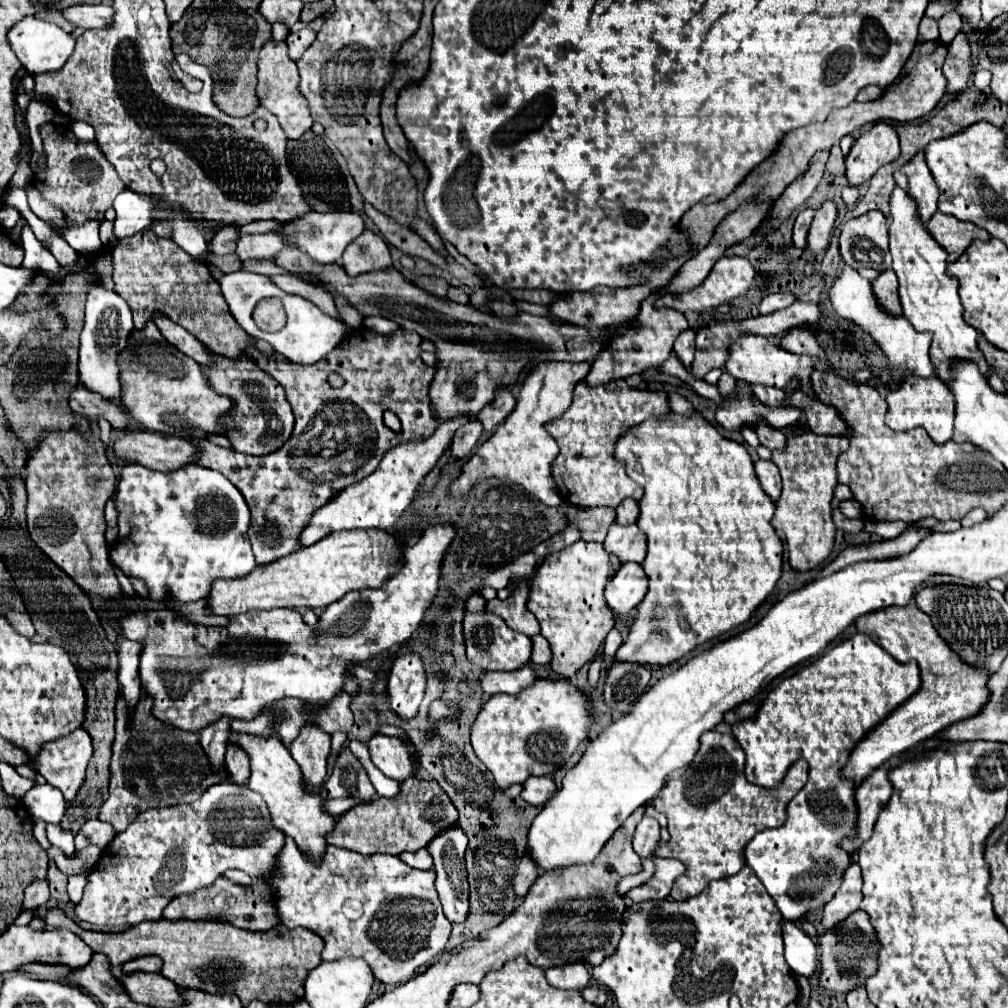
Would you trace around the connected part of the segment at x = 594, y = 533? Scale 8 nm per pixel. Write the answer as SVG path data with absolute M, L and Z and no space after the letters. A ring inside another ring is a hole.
M561 503L559 509L563 513L569 511L569 515L573 515L573 519L577 519L577 527L581 527L585 541L603 543L609 527L615 523L615 509L609 509L609 507L577 509L577 507L569 507L567 503Z

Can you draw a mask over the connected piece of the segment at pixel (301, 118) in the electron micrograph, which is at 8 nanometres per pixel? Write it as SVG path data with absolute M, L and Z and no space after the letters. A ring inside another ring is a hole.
M273 39L265 41L259 53L257 61L257 97L265 109L269 109L281 123L283 131L287 133L289 139L301 139L305 131L311 129L313 119L309 115L309 107L305 107L303 95L297 91L299 75L297 75L297 63L287 57L287 45L285 41L275 43Z

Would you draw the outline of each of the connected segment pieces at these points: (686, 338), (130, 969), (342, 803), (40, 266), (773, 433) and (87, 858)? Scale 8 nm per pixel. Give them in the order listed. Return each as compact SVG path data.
M687 329L677 337L675 343L675 355L679 357L679 361L683 363L683 367L689 371L691 363L693 363L693 355L695 355L695 331Z
M141 957L141 959L133 959L129 963L125 963L121 969L125 975L135 973L135 971L145 971L145 973L159 973L163 967L161 959L157 957Z
M345 797L345 799L329 799L325 803L325 811L329 811L331 815L343 815L347 813L351 807L359 805L361 801L359 799L353 799L353 797Z
M28 224L22 229L21 241L25 252L21 267L42 272L58 272L60 268L58 261L37 241Z
M759 423L757 425L757 437L759 437L761 445L767 447L767 449L771 449L771 451L777 451L777 449L781 451L787 445L787 437L781 431L771 429L767 423Z
M51 847L47 853L49 853L49 859L55 861L55 865L59 867L61 873L65 875L85 875L85 873L91 873L101 857L101 847L85 847L83 851L75 851L73 857L65 855L61 849L57 847Z

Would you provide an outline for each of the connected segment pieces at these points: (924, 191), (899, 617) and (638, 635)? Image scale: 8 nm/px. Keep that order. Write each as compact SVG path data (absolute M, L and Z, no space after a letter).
M917 155L913 163L901 167L901 171L897 171L895 175L895 181L917 203L917 215L923 223L927 223L937 211L939 189L933 183L933 175L929 175L925 157Z
M909 603L909 607L887 607L885 611L875 611L873 615L865 615L865 619L857 619L855 625L861 633L869 633L871 639L897 661L917 661L923 681L917 695L897 707L851 753L851 759L843 773L845 777L861 783L869 773L873 773L893 755L909 751L909 747L917 747L917 743L931 739L945 727L981 713L991 697L991 691L987 687L991 673L987 667L973 667L959 659L951 651L951 647L945 645L931 623L931 617L923 613L915 603Z
M671 413L665 419L661 419L661 423L641 423L641 427L631 427L629 433L625 437L621 437L621 441L617 441L615 457L625 461L627 475L645 489L645 495L639 501L641 515L639 515L637 525L647 535L647 557L643 561L643 569L649 575L649 591L647 591L645 599L637 605L637 613L633 617L627 641L617 651L615 661L629 661L629 663L639 661L639 663L667 667L667 665L675 663L677 659L681 659L683 655L691 653L697 645L701 645L705 641L711 641L711 639L719 637L721 633L727 633L727 631L735 629L737 625L747 623L749 617L755 613L755 609L775 589L775 585L777 585L777 581L781 577L781 565L783 565L783 543L781 543L781 539L777 537L775 529L769 523L773 513L775 513L775 503L761 489L761 483L759 483L759 479L755 475L755 469L753 469L753 463L751 463L751 457L749 457L747 449L743 445L735 443L735 441L729 441L729 439L721 437L717 427L713 427L709 421L705 421L699 413L695 413L691 417Z

